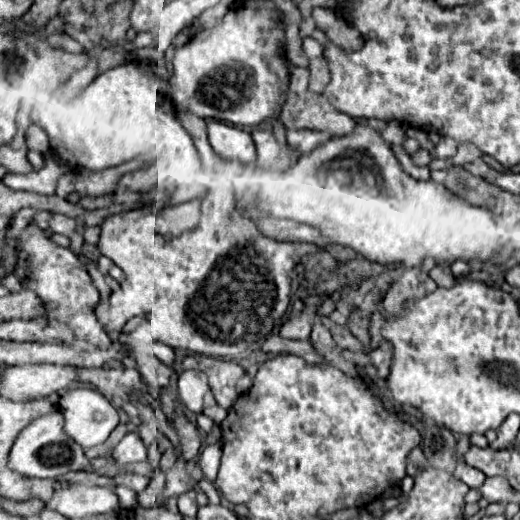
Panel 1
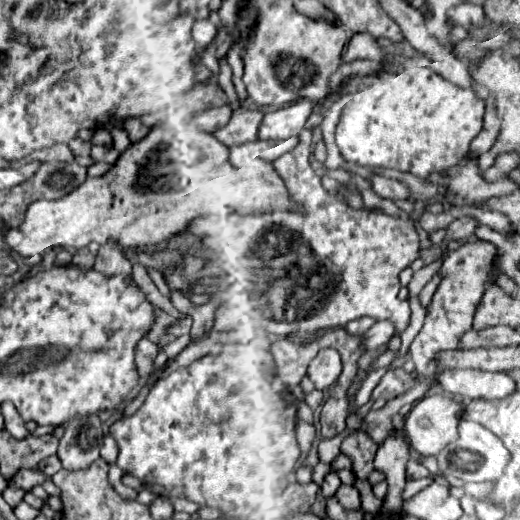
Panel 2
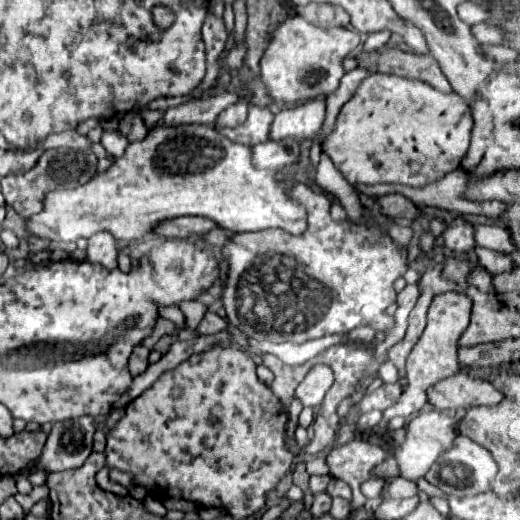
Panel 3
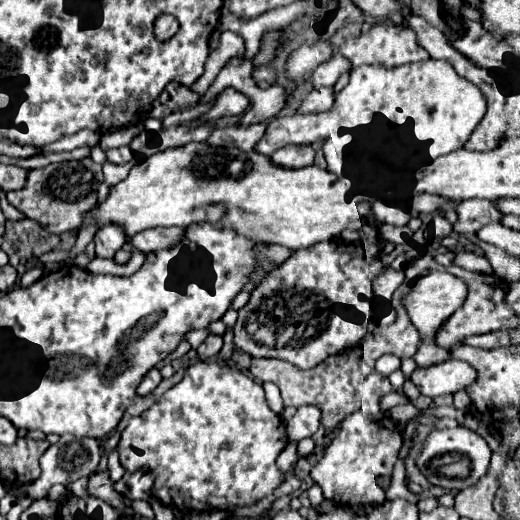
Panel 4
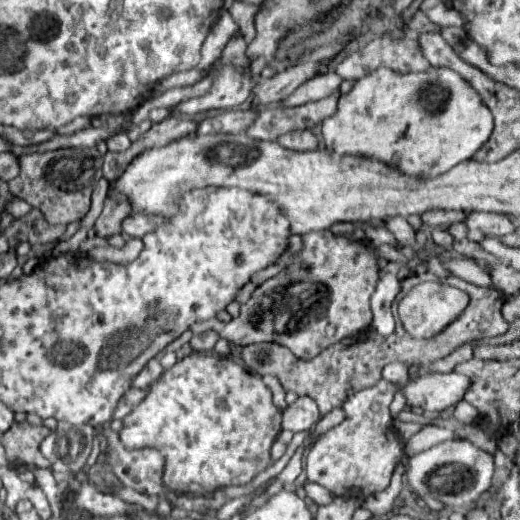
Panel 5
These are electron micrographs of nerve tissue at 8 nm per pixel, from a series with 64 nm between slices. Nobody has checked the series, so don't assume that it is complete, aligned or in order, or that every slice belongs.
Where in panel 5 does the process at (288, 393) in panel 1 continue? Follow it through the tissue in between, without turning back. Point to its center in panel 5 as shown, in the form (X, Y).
(215, 423)

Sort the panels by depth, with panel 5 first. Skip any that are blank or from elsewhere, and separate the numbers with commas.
5, 4, 3, 2, 1

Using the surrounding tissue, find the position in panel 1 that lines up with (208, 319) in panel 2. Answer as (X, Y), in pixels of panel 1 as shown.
(315, 330)

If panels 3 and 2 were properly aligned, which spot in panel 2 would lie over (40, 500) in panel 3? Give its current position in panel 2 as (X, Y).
(52, 501)

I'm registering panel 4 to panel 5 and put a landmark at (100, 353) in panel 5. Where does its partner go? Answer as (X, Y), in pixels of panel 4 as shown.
(102, 366)

